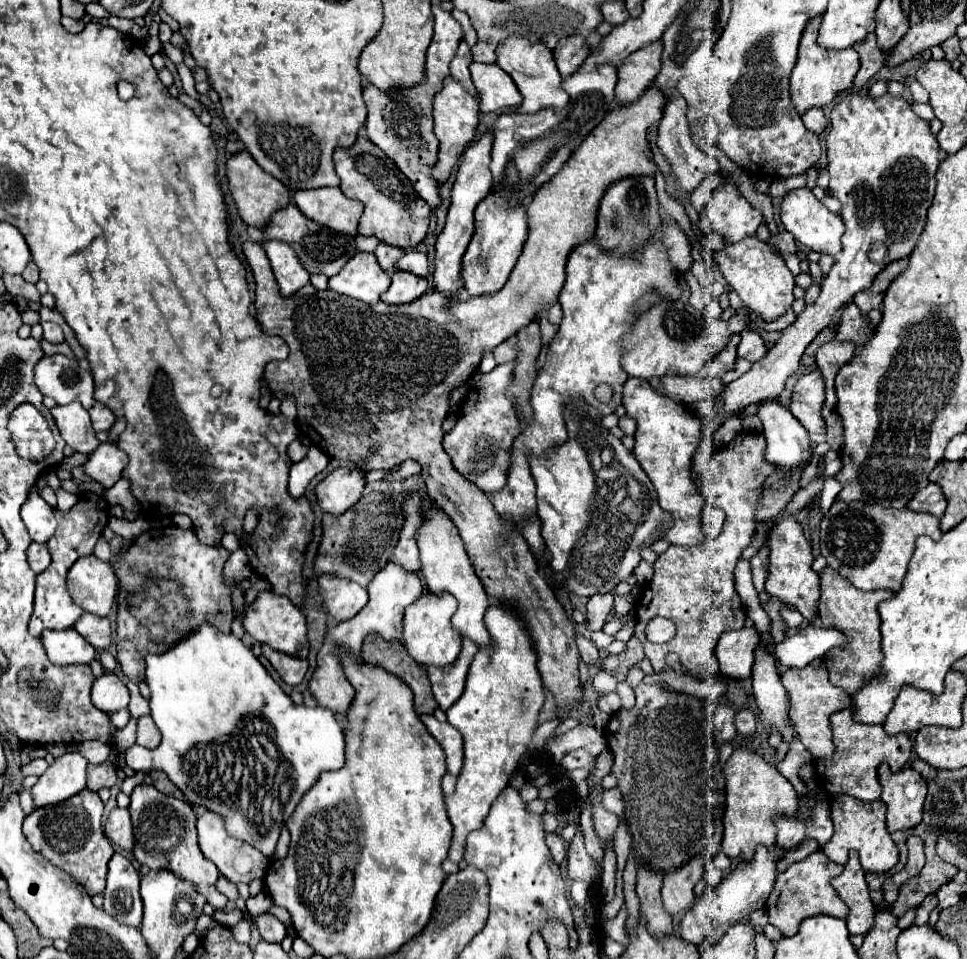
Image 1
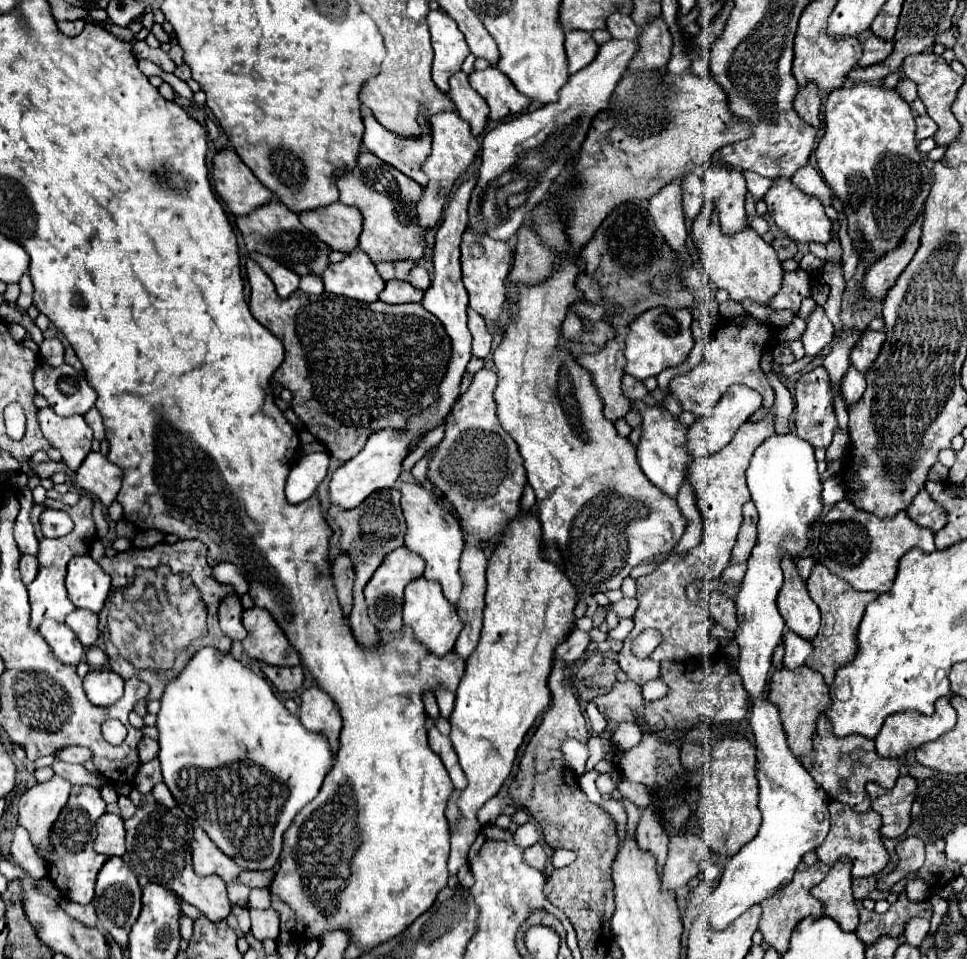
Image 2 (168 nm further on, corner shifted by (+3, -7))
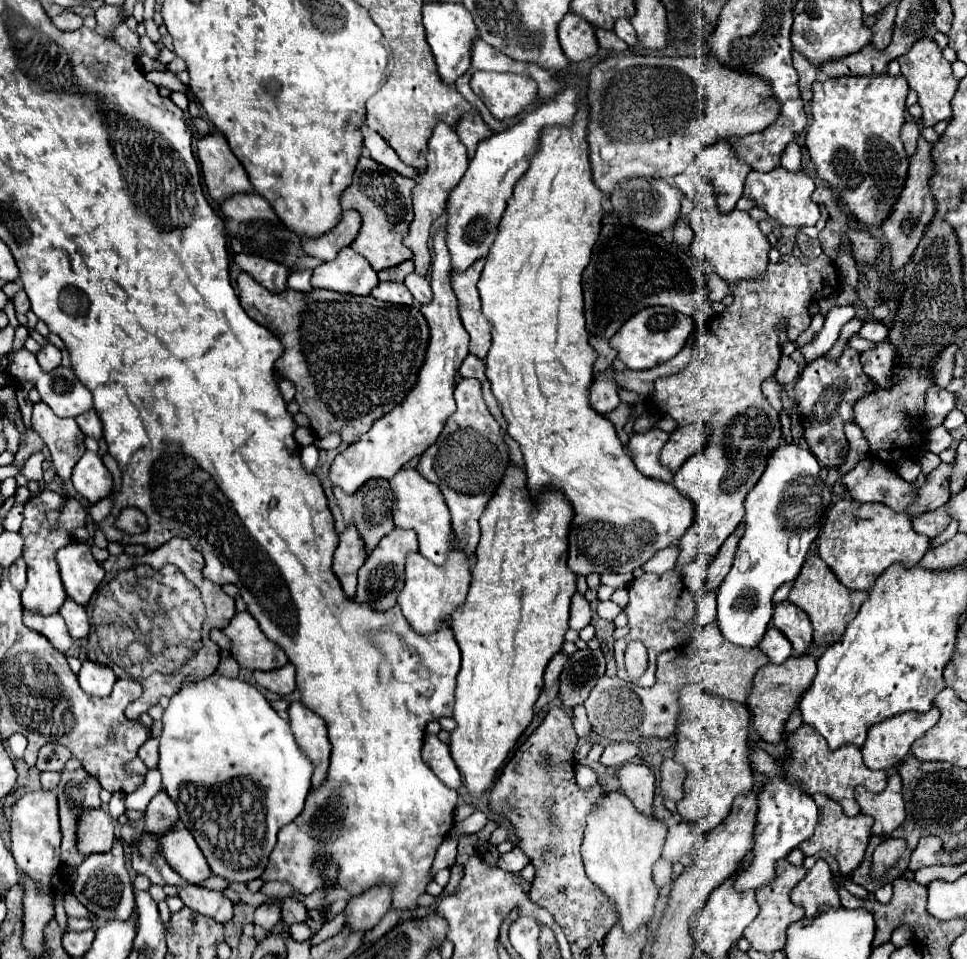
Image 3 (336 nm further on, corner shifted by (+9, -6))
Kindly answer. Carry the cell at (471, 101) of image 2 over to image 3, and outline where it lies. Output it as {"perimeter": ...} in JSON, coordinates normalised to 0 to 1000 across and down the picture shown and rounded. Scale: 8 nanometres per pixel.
{"perimeter":[[[489,118],[489,120],[481,120],[473,132],[471,132],[477,149],[483,153],[483,164],[487,166],[491,162],[491,155],[493,151],[499,147],[499,145],[506,145],[506,141],[510,141],[506,137],[506,132],[499,128],[497,120],[495,118]]]}

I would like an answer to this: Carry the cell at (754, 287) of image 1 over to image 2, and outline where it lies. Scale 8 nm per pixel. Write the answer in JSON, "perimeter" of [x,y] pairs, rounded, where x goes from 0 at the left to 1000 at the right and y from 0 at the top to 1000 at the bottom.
{"perimeter":[[[739,221],[733,225],[733,238],[725,252],[725,279],[741,300],[752,302],[760,315],[779,313],[787,319],[795,319],[810,294],[810,277],[797,254],[793,254],[779,238],[762,242],[760,246],[750,246],[744,234],[739,234]]]}

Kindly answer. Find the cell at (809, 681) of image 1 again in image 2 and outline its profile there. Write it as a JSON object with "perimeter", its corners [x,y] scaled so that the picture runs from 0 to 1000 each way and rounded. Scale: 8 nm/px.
{"perimeter":[[[830,694],[826,699],[801,699],[795,713],[795,730],[808,738],[808,751],[810,759],[814,759],[814,774],[818,776],[818,784],[822,784],[826,790],[839,786],[845,749],[859,736],[857,717],[851,711],[851,705],[837,694]]]}

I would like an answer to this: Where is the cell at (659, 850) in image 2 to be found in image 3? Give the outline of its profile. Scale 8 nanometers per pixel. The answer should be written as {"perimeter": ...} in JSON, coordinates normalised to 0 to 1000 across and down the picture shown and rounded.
{"perimeter":[[[646,796],[638,812],[642,816],[644,827],[653,833],[653,837],[667,850],[675,850],[675,827],[677,827],[677,808],[669,798]]]}

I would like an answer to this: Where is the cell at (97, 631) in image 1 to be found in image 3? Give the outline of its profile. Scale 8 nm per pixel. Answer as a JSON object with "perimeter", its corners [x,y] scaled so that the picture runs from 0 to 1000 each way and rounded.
{"perimeter":[[[69,623],[67,629],[65,629],[65,633],[61,635],[61,639],[67,645],[71,662],[75,666],[90,664],[90,660],[92,660],[92,643],[90,643],[90,637],[88,637],[86,631],[82,631],[73,623]]]}

